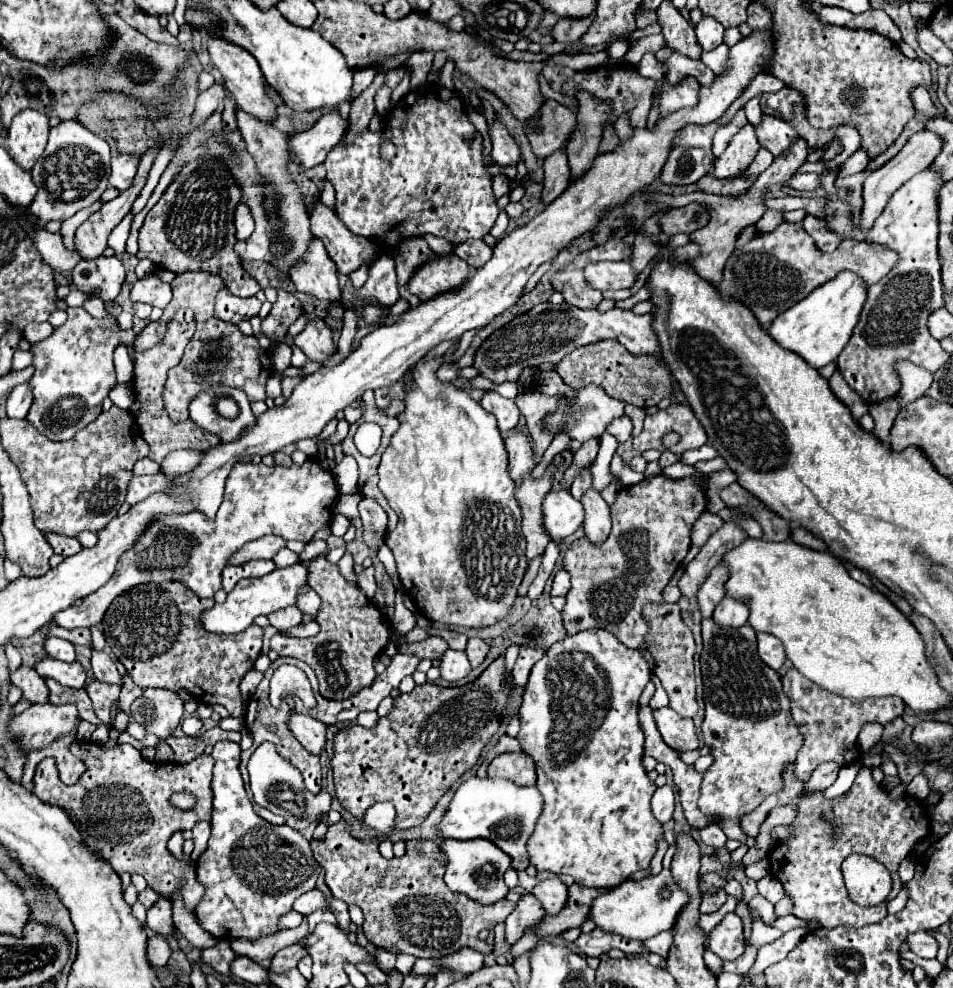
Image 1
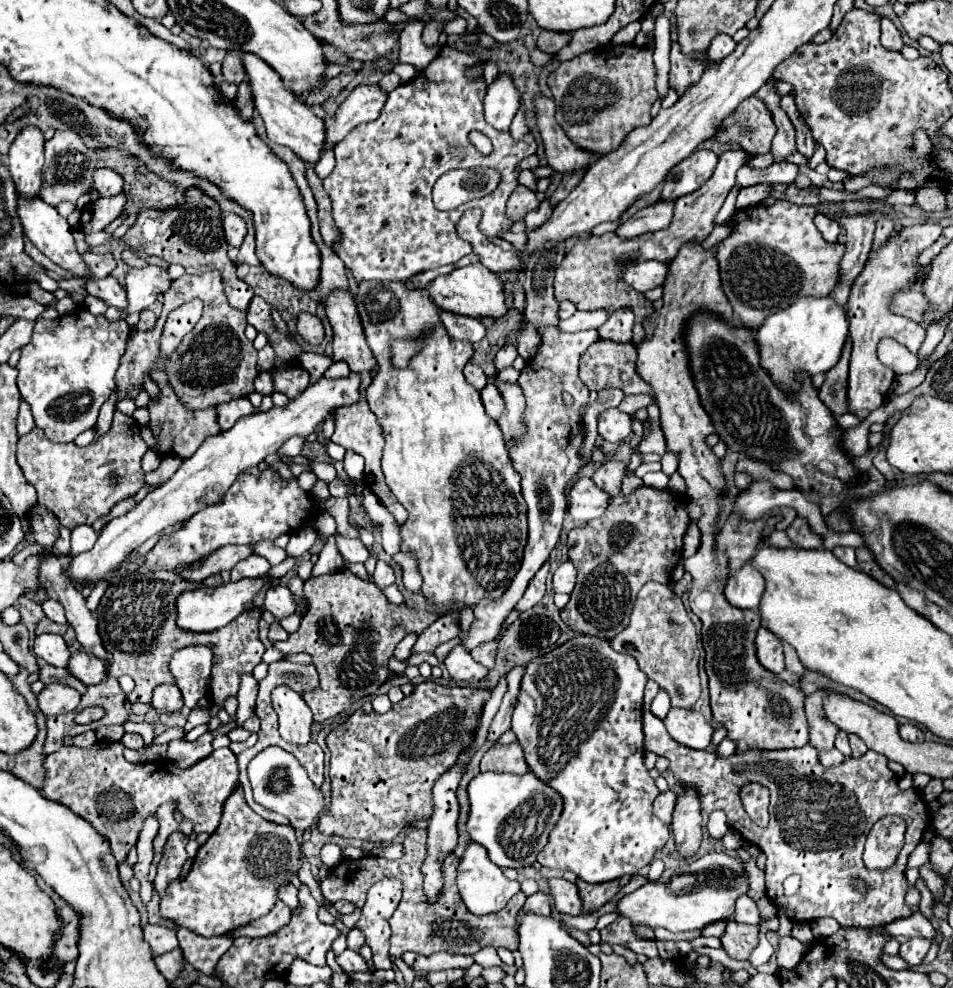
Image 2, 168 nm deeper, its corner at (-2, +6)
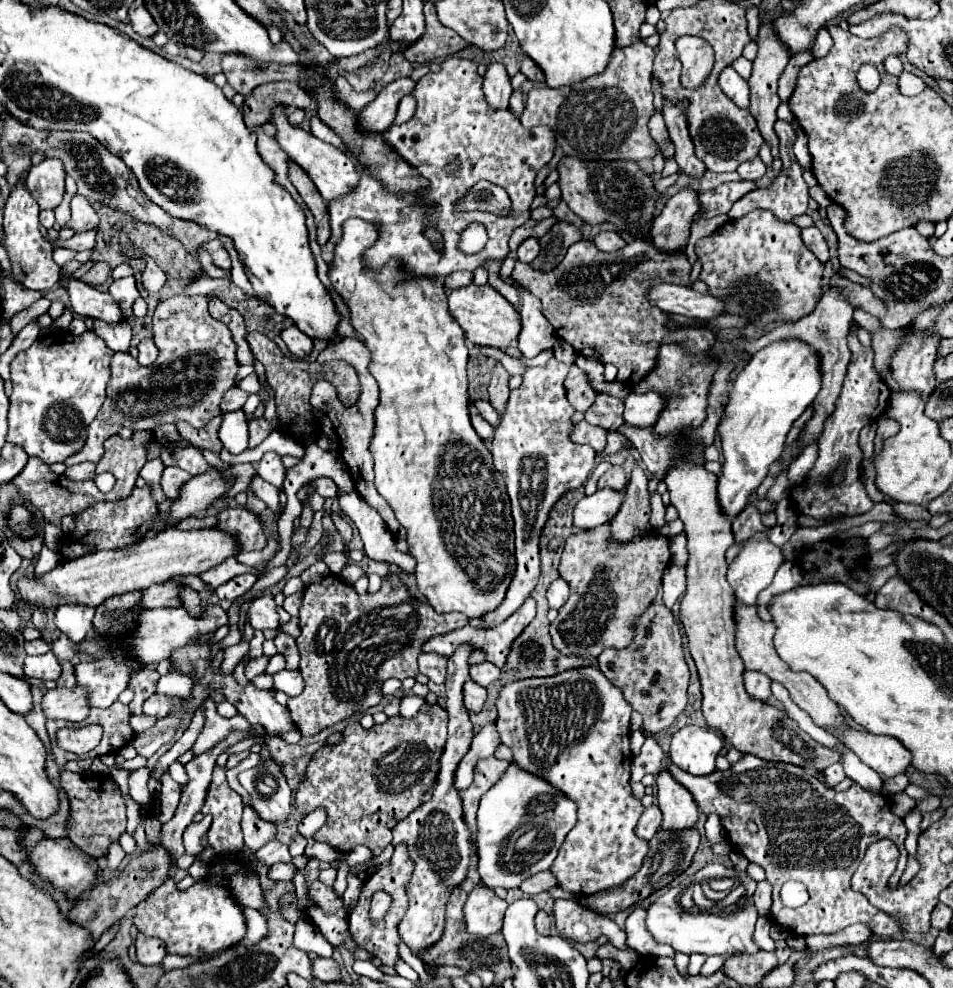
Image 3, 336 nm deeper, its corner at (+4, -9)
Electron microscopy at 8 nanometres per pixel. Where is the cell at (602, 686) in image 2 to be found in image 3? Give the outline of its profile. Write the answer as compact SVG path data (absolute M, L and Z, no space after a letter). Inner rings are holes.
M583 667L569 669L553 677L507 683L501 687L495 705L495 725L501 735L501 743L511 747L515 763L525 771L547 779L579 807L579 821L569 831L557 859L551 865L551 873L557 877L559 887L575 895L593 895L597 891L617 887L633 877L647 855L647 841L635 835L635 825L643 813L643 805L631 795L629 787L629 769L633 759L629 749L629 717L633 709L625 701L623 693L605 679L597 667Z

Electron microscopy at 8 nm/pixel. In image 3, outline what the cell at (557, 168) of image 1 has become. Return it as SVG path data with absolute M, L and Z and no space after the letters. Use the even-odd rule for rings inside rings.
M525 239L517 249L517 259L521 263L531 263L539 255L539 241L537 239Z

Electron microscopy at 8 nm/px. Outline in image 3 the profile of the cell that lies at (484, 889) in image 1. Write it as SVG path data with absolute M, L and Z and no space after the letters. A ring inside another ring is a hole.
M479 883L465 903L467 931L479 937L499 933L503 927L505 909L507 909L507 901L499 899L491 889Z

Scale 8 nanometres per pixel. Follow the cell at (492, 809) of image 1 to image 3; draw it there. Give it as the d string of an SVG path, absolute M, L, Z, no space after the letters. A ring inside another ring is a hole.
M515 763L481 797L477 811L479 875L487 887L519 887L519 883L551 867L565 835L577 823L577 805L565 799L557 787L537 775L529 775Z

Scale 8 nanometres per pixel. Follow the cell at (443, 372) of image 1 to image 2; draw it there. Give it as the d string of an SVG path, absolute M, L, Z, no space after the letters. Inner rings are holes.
M471 362L463 368L463 374L465 374L467 382L471 382L471 386L475 386L477 390L483 390L483 386L487 384L487 376L485 376L485 372L483 372L479 366L471 364Z

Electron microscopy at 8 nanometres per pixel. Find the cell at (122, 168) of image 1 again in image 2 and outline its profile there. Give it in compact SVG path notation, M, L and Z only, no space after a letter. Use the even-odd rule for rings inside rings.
M101 168L95 172L93 176L93 186L99 190L101 196L115 196L123 190L123 178L119 176L119 172L115 170L107 170L107 168Z

